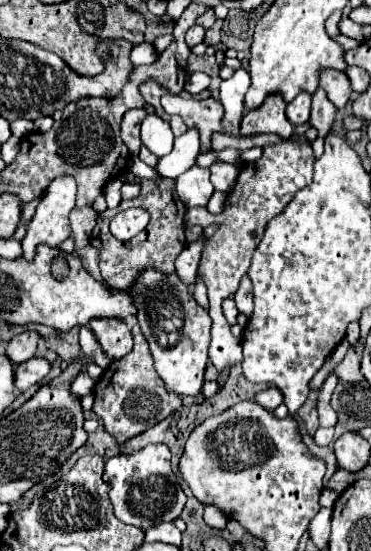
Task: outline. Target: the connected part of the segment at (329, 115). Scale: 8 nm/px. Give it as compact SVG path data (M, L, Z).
M319 89L315 95L313 95L313 105L311 105L311 127L317 129L317 137L325 137L327 131L331 129L333 121L335 121L335 115L337 115L337 109L331 107L327 95L323 89Z

